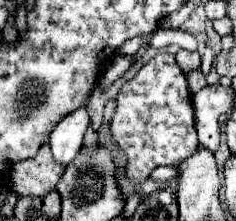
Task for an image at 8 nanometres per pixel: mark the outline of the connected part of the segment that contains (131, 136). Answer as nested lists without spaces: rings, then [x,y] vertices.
[[[158,53],[130,81],[122,85],[116,97],[116,113],[110,123],[112,141],[126,155],[126,175],[140,183],[160,165],[178,165],[190,157],[196,147],[194,109],[188,93],[186,77],[176,65],[172,53]]]

